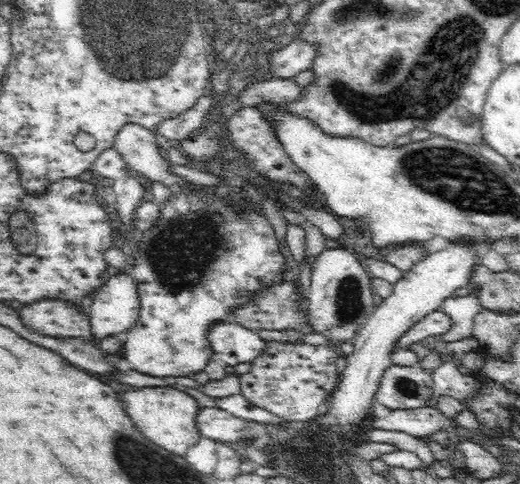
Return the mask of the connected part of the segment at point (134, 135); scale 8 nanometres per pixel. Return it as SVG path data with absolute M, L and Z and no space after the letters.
M126 123L118 129L114 148L126 160L129 169L138 171L148 181L160 181L166 187L174 187L182 177L170 170L170 161L162 156L158 145L162 139L149 129L135 123Z

